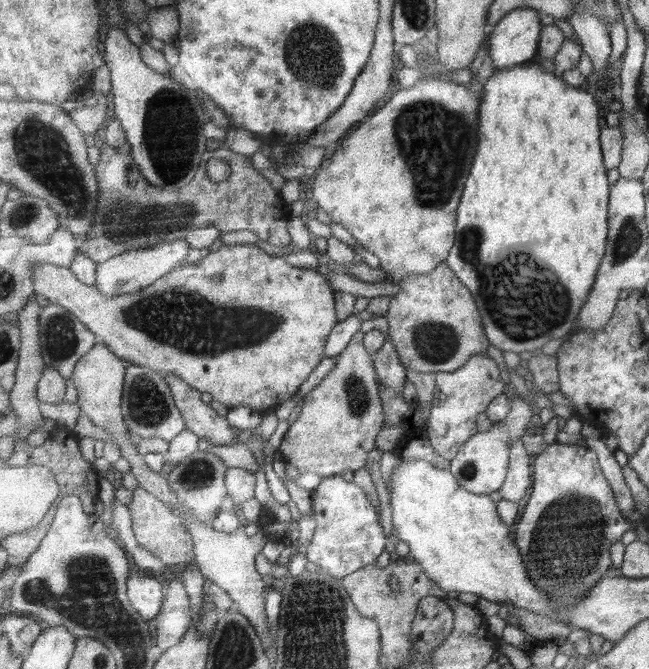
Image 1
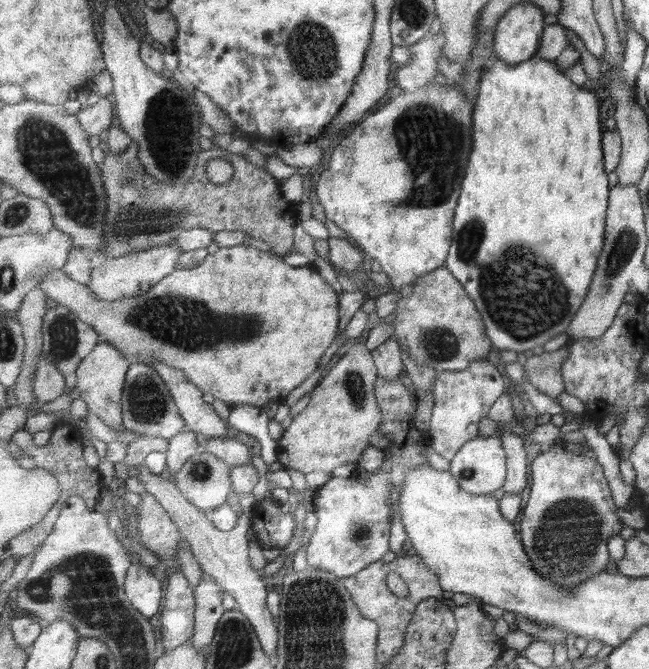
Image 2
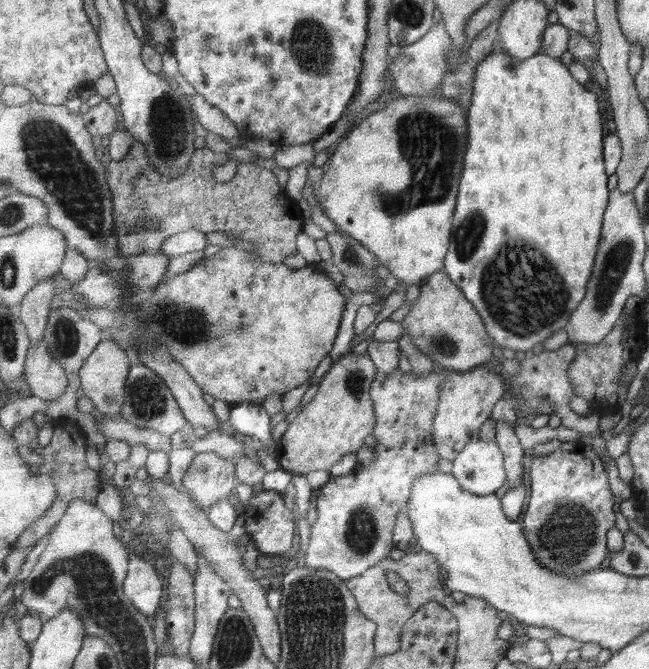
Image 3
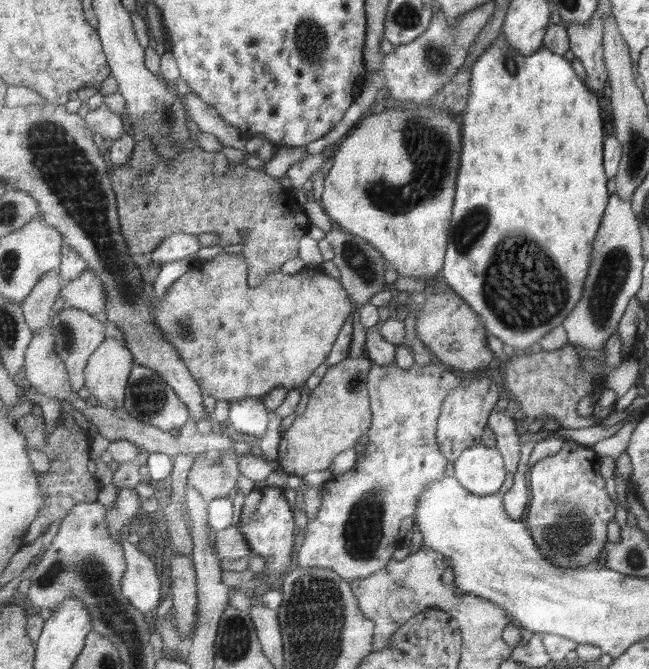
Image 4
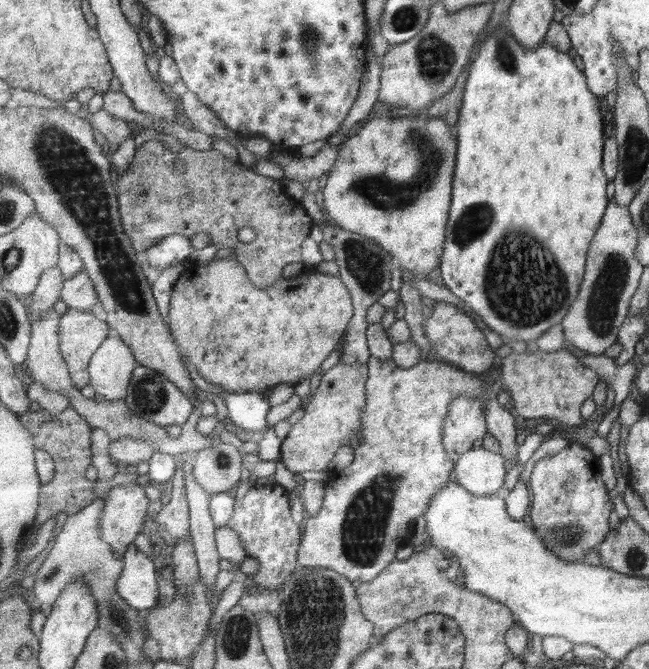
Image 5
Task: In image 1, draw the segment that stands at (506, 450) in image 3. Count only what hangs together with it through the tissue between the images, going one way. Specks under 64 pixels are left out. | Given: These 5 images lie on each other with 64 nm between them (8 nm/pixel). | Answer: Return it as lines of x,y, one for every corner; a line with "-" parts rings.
511,442
510,470
506,482
499,490
503,499
521,502
525,498
527,490
533,486
534,468
531,462
523,442

